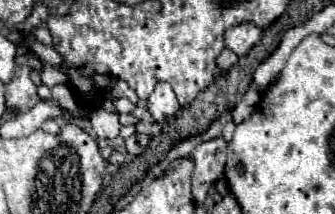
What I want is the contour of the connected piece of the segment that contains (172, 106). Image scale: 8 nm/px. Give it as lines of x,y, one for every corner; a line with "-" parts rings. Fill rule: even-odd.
158,82
154,92
148,98
148,112
152,114
152,118
156,122
164,122
164,120
172,120
180,110
178,98
174,94
174,90
170,88
168,82

